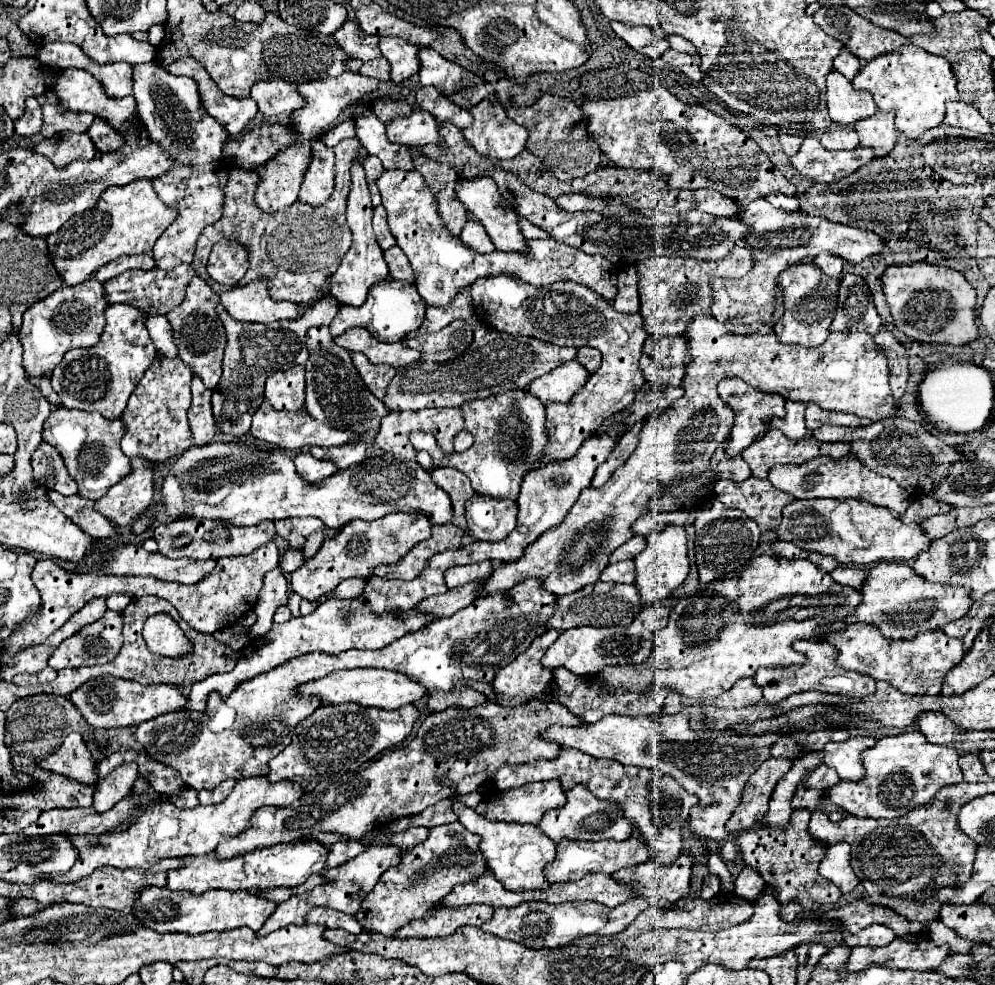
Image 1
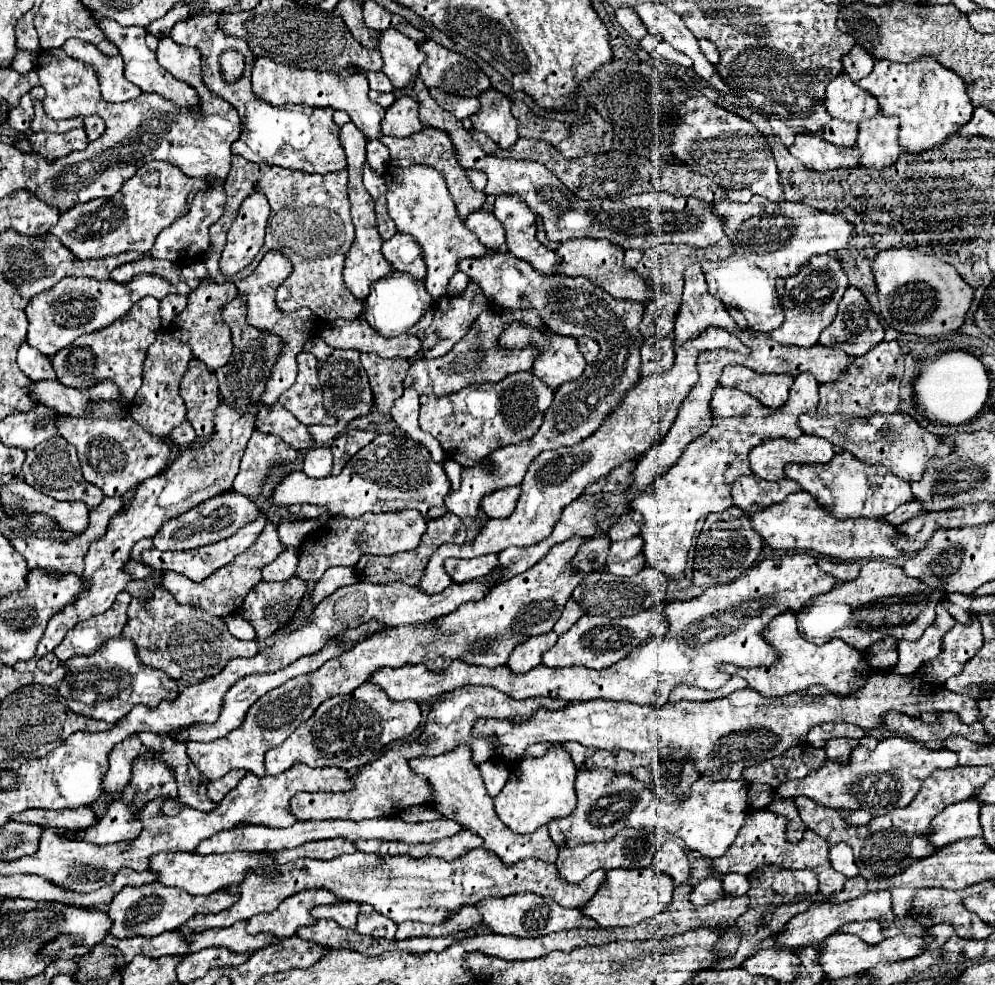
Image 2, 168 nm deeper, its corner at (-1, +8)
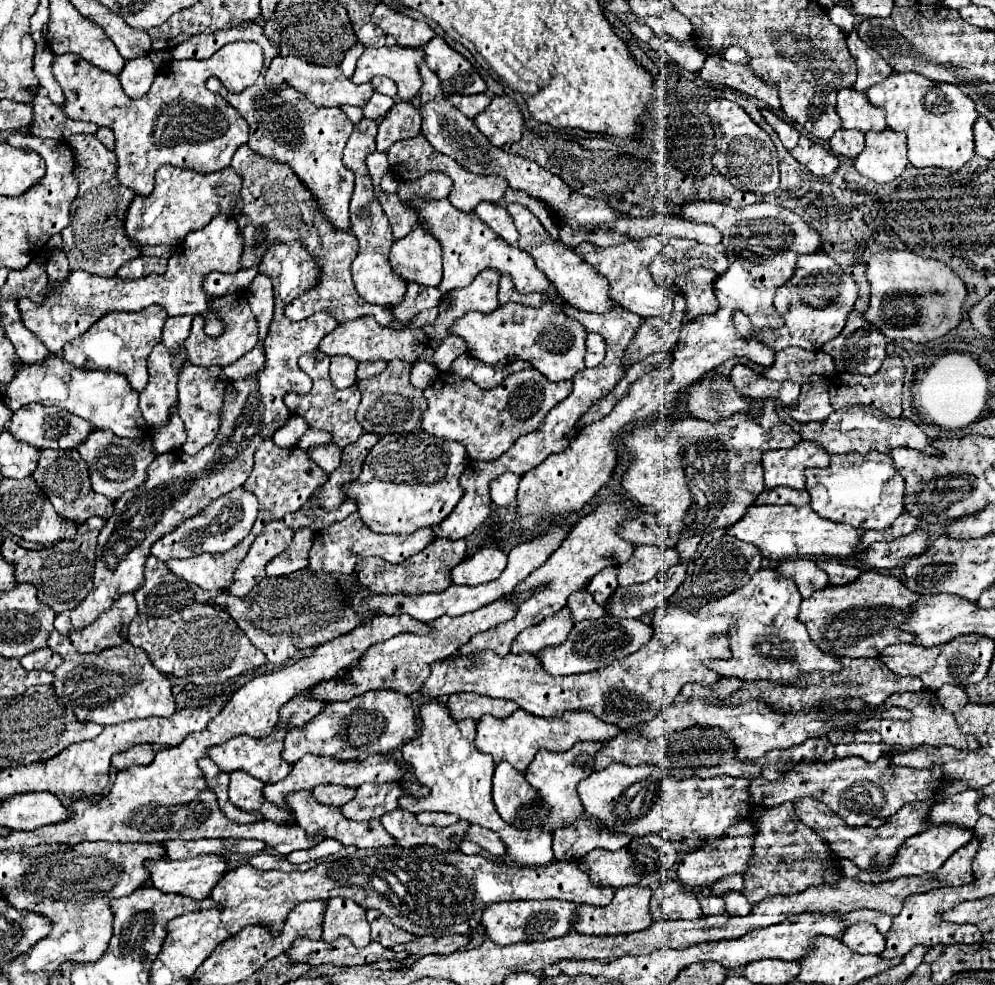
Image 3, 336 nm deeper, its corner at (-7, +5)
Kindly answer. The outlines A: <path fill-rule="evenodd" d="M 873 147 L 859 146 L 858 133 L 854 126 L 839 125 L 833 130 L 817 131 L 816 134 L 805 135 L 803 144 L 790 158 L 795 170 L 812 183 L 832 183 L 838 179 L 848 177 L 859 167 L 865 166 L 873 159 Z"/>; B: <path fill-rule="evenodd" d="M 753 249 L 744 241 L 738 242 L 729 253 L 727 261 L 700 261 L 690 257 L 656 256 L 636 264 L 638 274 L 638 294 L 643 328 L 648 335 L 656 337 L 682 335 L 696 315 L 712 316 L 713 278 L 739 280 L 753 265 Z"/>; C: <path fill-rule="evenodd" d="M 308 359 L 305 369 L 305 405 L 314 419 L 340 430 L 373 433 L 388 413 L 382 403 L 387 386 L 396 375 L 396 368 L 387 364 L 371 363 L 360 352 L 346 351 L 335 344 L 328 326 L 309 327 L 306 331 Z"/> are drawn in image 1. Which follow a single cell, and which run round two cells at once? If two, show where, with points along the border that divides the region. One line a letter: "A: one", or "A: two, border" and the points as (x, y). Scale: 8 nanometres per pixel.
A: two, border (816, 133), (818, 140), (829, 149), (850, 150), (858, 146)
B: one
C: two, border (351, 352), (351, 362), (356, 368), (363, 384), (381, 400)

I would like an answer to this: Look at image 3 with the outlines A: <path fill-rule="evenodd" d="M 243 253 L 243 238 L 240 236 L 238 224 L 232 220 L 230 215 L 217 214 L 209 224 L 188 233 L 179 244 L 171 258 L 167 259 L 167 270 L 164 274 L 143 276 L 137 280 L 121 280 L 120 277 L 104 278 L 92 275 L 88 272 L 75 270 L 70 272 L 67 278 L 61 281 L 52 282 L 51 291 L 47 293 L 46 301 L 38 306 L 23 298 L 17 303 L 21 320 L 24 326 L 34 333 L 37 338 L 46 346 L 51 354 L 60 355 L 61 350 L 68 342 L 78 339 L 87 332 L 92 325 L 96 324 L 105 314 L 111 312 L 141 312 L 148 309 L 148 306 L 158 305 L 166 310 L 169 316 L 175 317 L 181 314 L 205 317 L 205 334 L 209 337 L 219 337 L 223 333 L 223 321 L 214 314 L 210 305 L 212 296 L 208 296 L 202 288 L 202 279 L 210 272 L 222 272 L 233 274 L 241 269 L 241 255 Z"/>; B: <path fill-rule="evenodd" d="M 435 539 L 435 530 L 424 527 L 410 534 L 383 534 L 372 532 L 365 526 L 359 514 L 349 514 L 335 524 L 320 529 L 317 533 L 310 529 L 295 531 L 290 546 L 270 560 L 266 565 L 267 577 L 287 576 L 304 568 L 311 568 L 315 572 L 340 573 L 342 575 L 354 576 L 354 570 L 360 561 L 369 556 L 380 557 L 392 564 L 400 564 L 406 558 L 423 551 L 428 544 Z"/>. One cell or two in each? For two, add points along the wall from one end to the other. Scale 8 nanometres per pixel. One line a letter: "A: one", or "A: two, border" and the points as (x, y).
A: one
B: two, border (315, 533), (308, 553), (308, 566)

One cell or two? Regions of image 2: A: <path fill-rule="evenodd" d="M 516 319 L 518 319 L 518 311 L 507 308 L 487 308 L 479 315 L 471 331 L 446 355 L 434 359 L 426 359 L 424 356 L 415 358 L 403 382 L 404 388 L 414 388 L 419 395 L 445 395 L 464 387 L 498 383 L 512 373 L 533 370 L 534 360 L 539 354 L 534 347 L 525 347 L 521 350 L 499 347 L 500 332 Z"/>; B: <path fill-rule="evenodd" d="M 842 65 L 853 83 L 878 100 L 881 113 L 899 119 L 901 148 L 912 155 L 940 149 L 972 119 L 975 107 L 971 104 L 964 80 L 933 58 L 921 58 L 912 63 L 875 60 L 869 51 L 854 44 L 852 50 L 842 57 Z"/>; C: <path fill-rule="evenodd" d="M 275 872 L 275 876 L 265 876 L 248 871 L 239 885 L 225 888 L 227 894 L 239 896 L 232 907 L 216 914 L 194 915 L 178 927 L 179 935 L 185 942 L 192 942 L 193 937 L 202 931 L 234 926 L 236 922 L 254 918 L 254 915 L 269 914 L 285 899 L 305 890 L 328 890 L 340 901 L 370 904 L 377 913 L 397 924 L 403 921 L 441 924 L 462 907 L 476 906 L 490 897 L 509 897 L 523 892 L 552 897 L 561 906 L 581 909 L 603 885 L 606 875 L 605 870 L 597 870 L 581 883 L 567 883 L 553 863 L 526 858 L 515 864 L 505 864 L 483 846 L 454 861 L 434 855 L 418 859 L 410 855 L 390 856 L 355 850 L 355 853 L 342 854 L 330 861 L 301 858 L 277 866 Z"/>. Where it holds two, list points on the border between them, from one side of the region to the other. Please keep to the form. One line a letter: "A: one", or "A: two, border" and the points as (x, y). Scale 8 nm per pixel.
A: one
B: two, border (875, 60), (872, 69), (857, 84)
C: one

